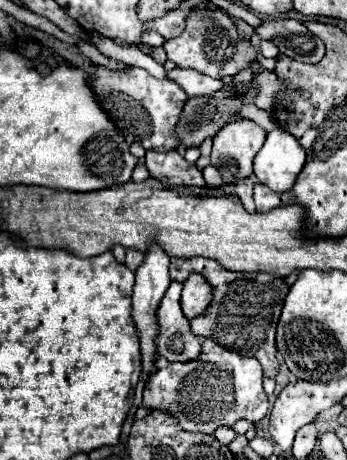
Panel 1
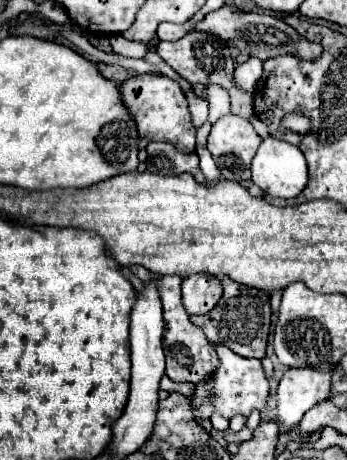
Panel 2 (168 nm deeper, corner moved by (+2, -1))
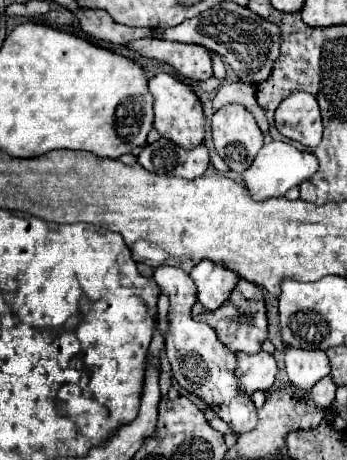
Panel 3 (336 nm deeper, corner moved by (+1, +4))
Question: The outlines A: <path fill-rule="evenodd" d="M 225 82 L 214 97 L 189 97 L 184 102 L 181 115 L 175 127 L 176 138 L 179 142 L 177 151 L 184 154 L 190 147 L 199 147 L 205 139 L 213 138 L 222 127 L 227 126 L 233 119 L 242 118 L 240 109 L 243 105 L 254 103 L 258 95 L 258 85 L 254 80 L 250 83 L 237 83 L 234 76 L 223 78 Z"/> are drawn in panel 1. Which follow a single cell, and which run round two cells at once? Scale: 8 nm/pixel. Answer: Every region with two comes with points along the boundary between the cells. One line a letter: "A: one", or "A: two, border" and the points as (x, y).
A: one

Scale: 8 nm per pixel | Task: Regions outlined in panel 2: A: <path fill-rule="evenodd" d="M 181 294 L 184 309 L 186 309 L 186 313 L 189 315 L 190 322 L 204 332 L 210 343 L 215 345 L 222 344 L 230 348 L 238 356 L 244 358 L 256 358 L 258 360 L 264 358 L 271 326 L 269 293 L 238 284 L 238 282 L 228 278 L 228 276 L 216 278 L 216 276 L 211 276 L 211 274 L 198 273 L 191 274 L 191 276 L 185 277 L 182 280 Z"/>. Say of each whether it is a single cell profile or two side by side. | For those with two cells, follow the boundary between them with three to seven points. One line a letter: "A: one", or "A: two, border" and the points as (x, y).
A: two, border (220, 278), (222, 293), (215, 306), (203, 314), (189, 315)

